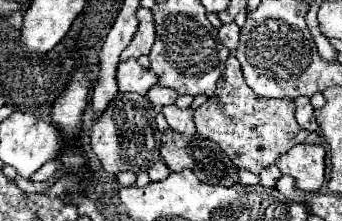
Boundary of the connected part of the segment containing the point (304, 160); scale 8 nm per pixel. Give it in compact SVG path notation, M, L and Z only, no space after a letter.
M297 144L277 158L281 174L295 178L295 186L305 192L321 190L325 184L325 148L315 144Z

